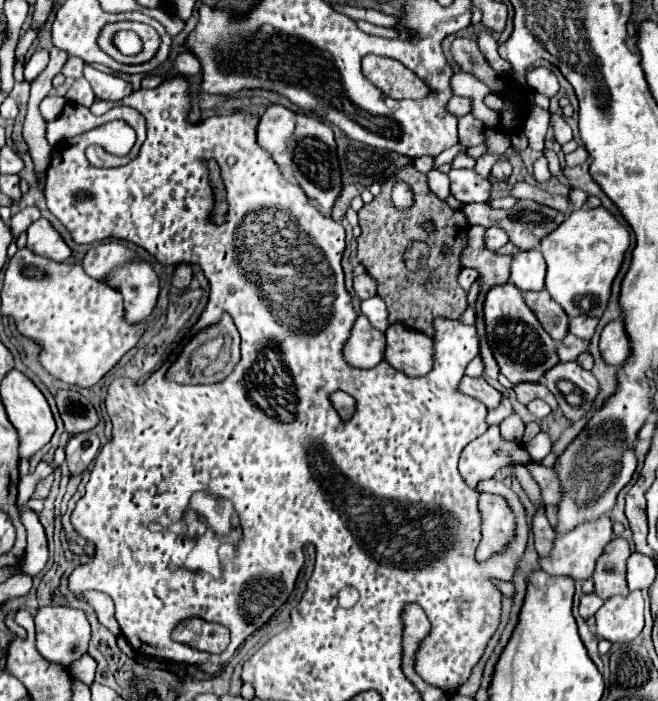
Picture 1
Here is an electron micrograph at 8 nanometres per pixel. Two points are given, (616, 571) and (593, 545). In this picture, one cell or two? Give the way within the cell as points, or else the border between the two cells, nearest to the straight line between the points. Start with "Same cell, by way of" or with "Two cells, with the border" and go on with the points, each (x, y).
Two cells, with the border (591, 579), (596, 562), (600, 559), (604, 546), (613, 538), (613, 535)

